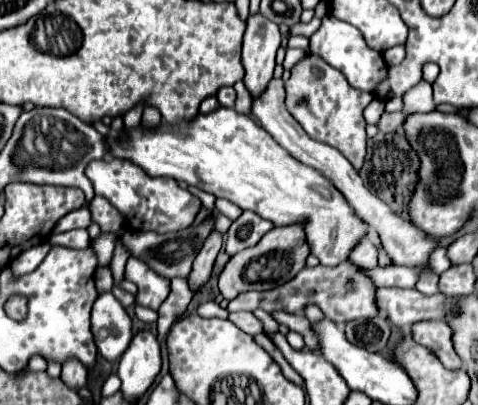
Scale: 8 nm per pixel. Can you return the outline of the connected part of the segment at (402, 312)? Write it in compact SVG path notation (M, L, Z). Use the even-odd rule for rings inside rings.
M377 287L375 303L377 303L377 309L389 319L389 323L395 327L401 327L401 329L407 329L409 325L413 325L417 321L425 321L425 319L445 319L447 309L451 305L451 303L447 303L447 295L437 293L431 297L425 297L417 289L401 289L401 287Z

